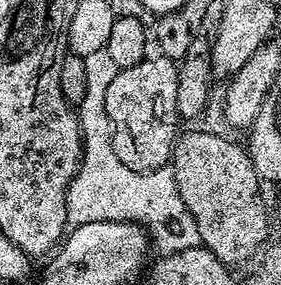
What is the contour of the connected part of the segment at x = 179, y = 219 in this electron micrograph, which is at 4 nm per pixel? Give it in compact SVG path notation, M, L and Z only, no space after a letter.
M107 49L95 51L83 58L86 65L86 87L84 98L78 103L78 114L84 142L80 168L68 186L68 223L75 225L135 217L150 236L151 246L155 250L157 247L161 256L201 246L198 225L190 209L186 209L186 201L182 201L171 166L156 167L145 172L135 171L121 161L118 153L114 153L112 126L106 113L106 89L121 67L114 65L114 57L110 57Z

